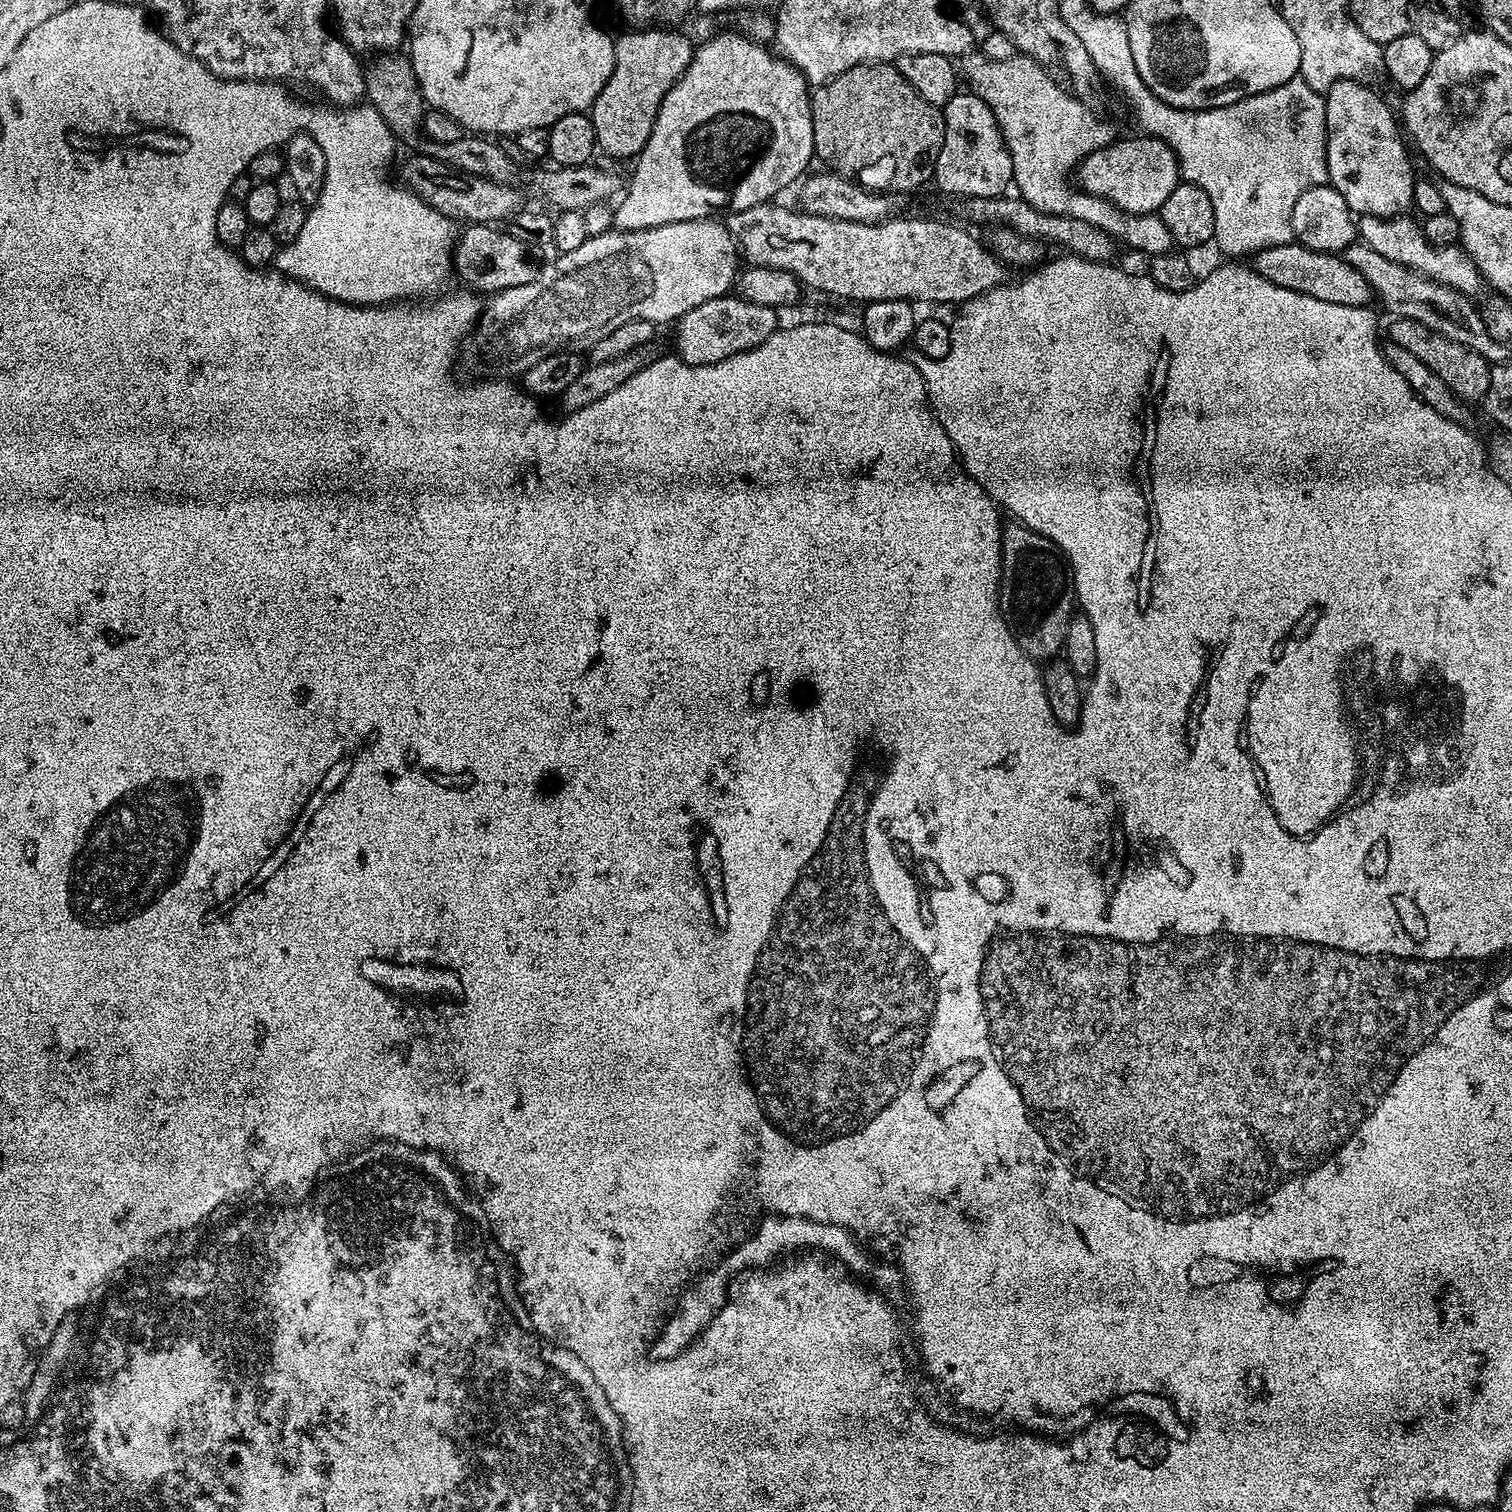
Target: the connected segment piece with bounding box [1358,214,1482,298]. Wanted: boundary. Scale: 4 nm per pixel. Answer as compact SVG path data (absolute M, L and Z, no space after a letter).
M1411 215L1402 216L1360 216L1358 220L1358 236L1363 243L1370 246L1370 250L1378 250L1378 254L1390 258L1390 262L1398 262L1407 268L1413 268L1414 271L1420 272L1424 276L1428 276L1432 280L1437 280L1439 284L1445 284L1447 288L1453 288L1455 292L1463 292L1465 296L1475 297L1475 292L1482 287L1482 277L1480 272L1474 266L1474 262L1465 254L1463 248L1456 244L1447 244L1446 246L1438 246L1431 244L1426 238L1424 229L1419 219L1411 220Z

